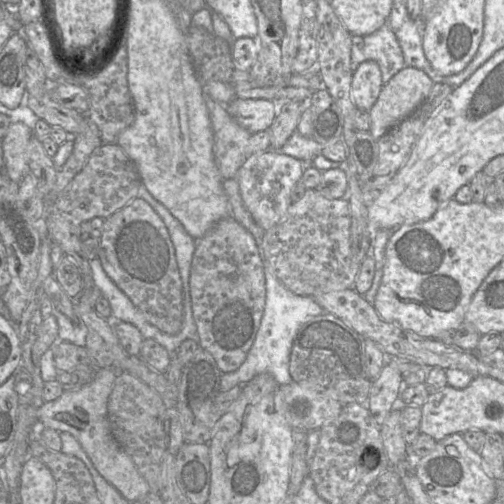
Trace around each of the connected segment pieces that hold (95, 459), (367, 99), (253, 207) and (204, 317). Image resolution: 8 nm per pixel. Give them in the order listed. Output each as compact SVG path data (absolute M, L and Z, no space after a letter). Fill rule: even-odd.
M98 368L93 379L86 385L79 389L63 391L57 399L44 402L37 410L37 420L42 427L70 433L79 442L99 474L132 503L144 497L150 490L130 456L112 435L107 403L116 376L117 373L113 369Z
M374 60L360 63L353 72L350 95L356 108L370 111L384 83L379 65Z
M273 149L248 156L240 167L236 179L243 203L256 224L264 231L278 224L286 216L292 204L291 192L303 172L300 160Z
M231 215L196 241L189 286L200 347L213 356L222 373L237 370L260 326L266 282L263 260L253 235Z

